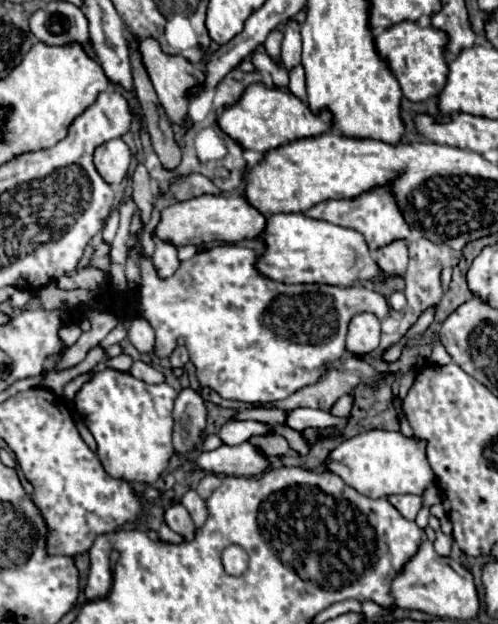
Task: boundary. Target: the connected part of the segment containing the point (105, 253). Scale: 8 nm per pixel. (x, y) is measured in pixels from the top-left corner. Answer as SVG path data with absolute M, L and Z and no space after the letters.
M101 243L97 249L95 249L95 253L91 255L91 265L93 267L99 267L99 269L105 269L105 271L109 271L109 251L111 251L111 245L107 245L107 243Z

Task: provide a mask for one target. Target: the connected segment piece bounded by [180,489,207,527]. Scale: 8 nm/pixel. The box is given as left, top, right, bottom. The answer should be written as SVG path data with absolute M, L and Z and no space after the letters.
M189 489L180 502L189 511L189 515L193 517L195 527L201 527L205 523L205 519L207 519L207 505L205 505L205 501L199 497L194 489Z

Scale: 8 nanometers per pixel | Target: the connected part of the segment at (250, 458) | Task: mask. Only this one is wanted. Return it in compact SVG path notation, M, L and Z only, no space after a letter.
M251 443L221 445L215 451L203 451L197 465L207 473L255 477L269 467L269 459Z

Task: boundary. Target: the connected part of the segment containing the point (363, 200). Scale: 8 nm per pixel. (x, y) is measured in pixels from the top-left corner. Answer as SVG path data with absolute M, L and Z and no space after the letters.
M383 185L383 187L375 187L367 193L361 193L359 197L353 199L327 199L323 203L317 203L315 207L305 211L307 217L311 219L321 219L321 221L329 221L333 225L341 225L341 227L349 227L359 231L365 237L365 243L369 247L369 251L375 251L379 247L385 247L397 239L409 239L411 235L411 227L405 221L403 213L399 211L397 199L391 191L391 187Z

